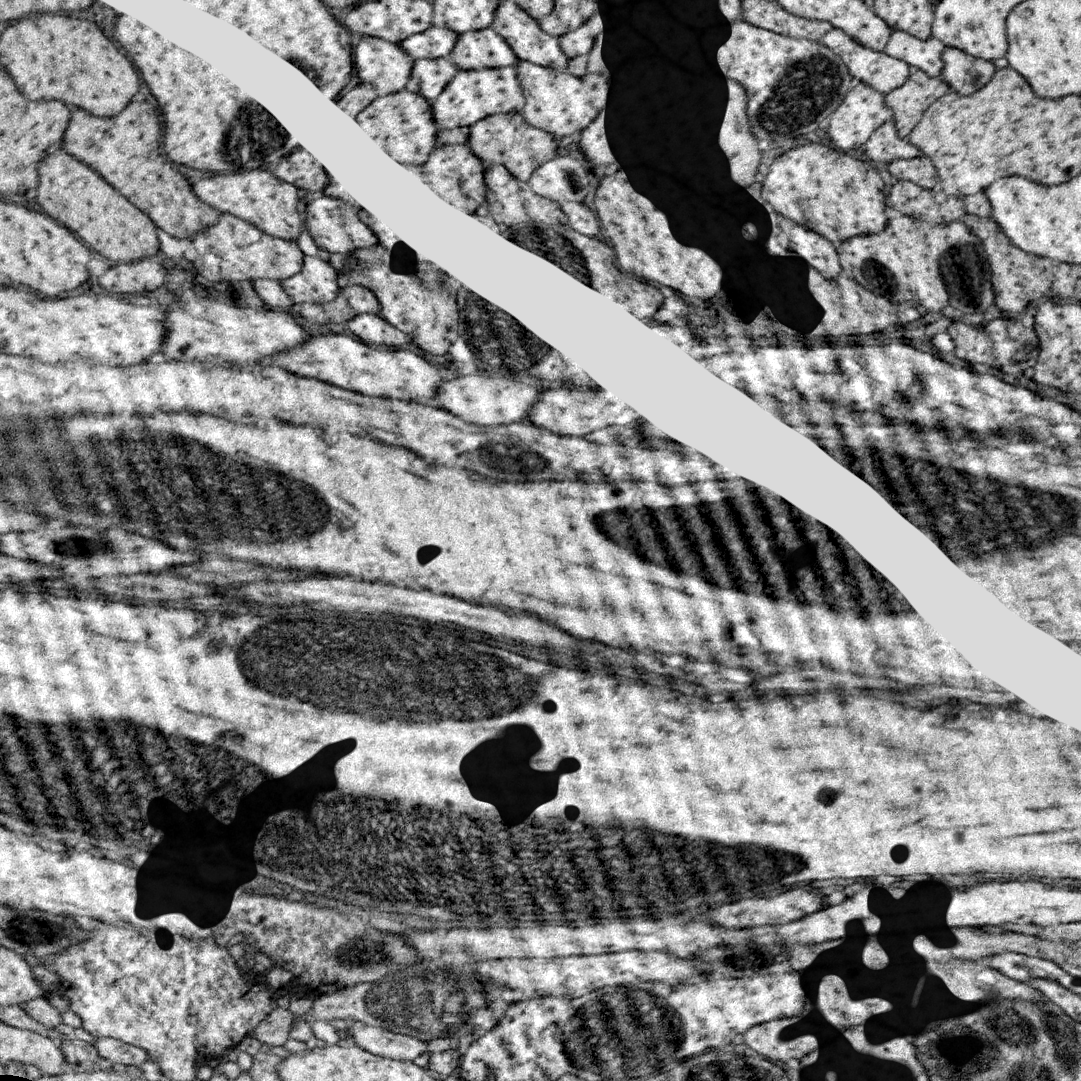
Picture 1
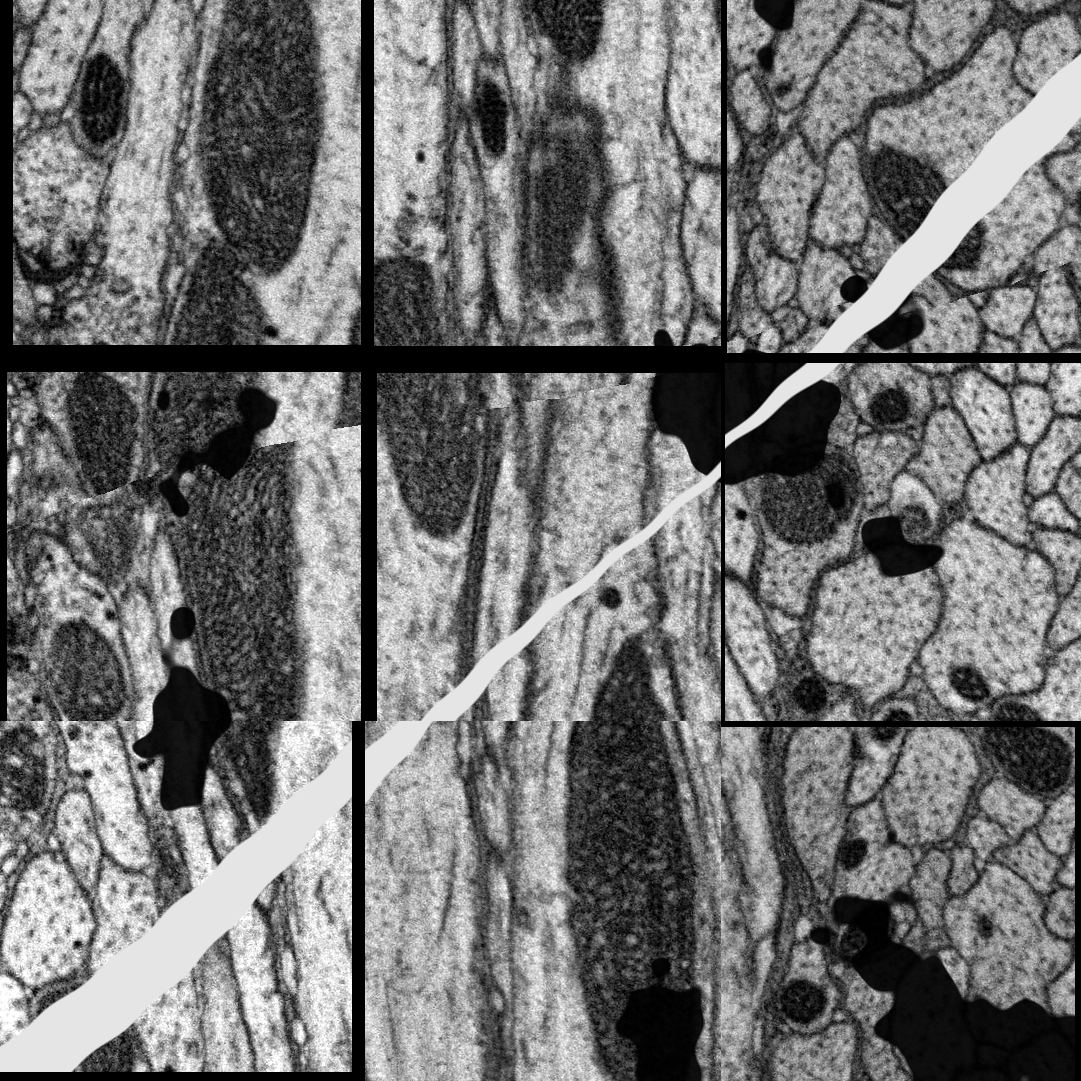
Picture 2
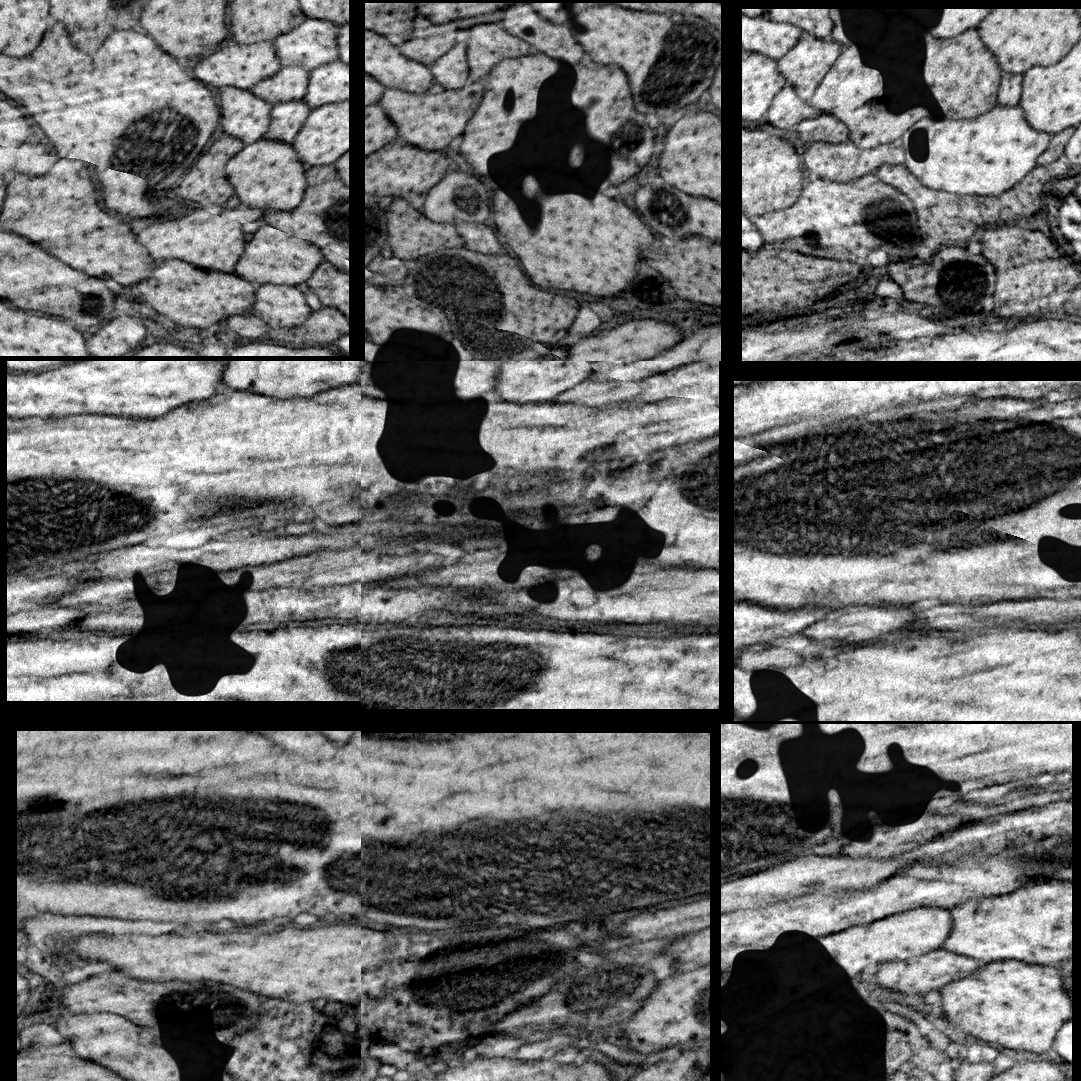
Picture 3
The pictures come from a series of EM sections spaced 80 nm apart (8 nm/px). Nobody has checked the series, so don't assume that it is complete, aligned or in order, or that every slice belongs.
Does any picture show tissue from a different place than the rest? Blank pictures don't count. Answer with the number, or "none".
none

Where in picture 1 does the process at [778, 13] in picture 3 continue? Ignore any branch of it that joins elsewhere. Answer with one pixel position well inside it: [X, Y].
[925, 54]

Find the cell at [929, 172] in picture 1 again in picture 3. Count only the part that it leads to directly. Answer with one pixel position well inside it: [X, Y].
[824, 129]

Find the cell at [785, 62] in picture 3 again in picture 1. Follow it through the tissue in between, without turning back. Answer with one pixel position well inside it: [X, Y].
[907, 103]

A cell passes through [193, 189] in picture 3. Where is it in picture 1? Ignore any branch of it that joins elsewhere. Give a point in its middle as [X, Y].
[306, 169]

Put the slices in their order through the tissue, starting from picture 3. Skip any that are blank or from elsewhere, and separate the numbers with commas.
3, 2, 1

